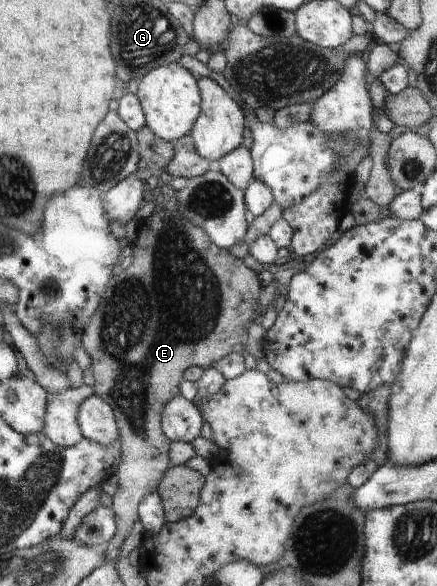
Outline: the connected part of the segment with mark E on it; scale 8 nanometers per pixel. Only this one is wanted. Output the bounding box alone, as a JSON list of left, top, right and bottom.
[83,186,264,563]

